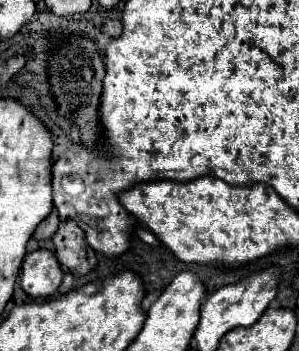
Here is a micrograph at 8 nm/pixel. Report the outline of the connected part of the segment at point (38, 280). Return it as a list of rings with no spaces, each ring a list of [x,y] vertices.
[[[52,250],[30,252],[20,270],[20,286],[32,298],[52,296],[62,282],[62,266]]]

